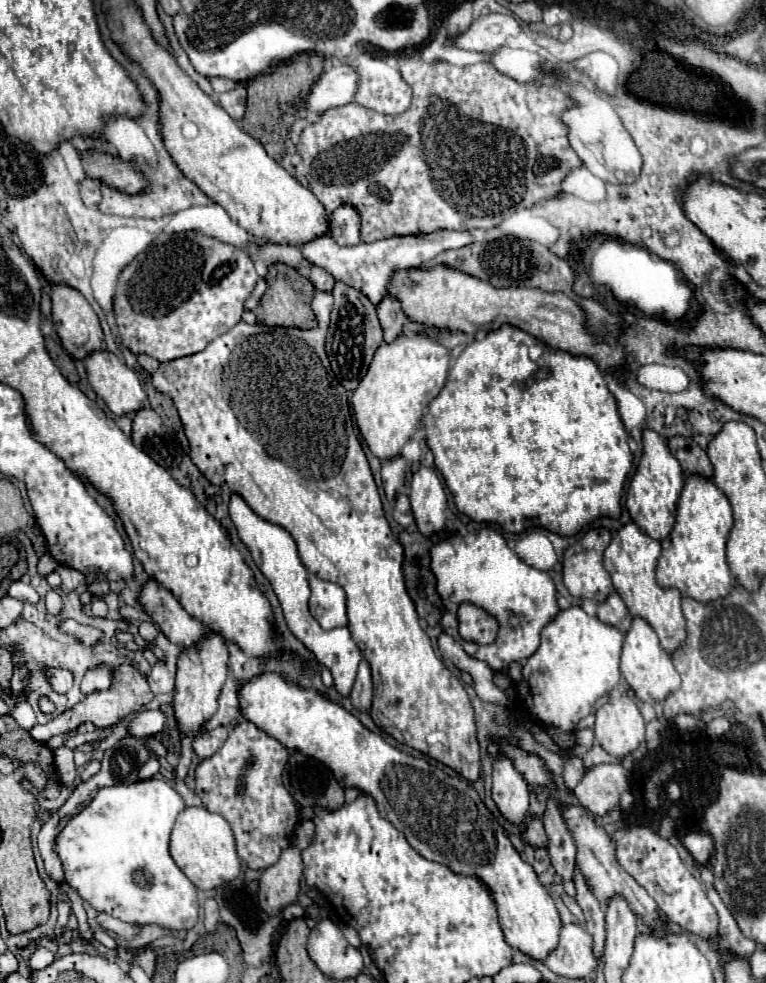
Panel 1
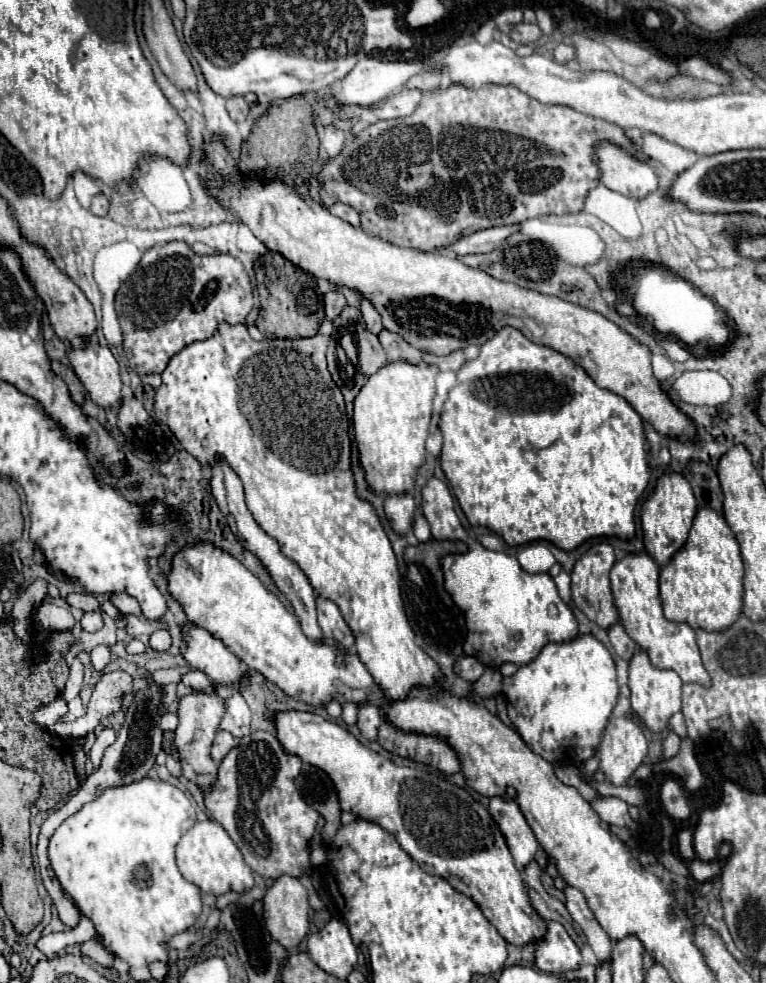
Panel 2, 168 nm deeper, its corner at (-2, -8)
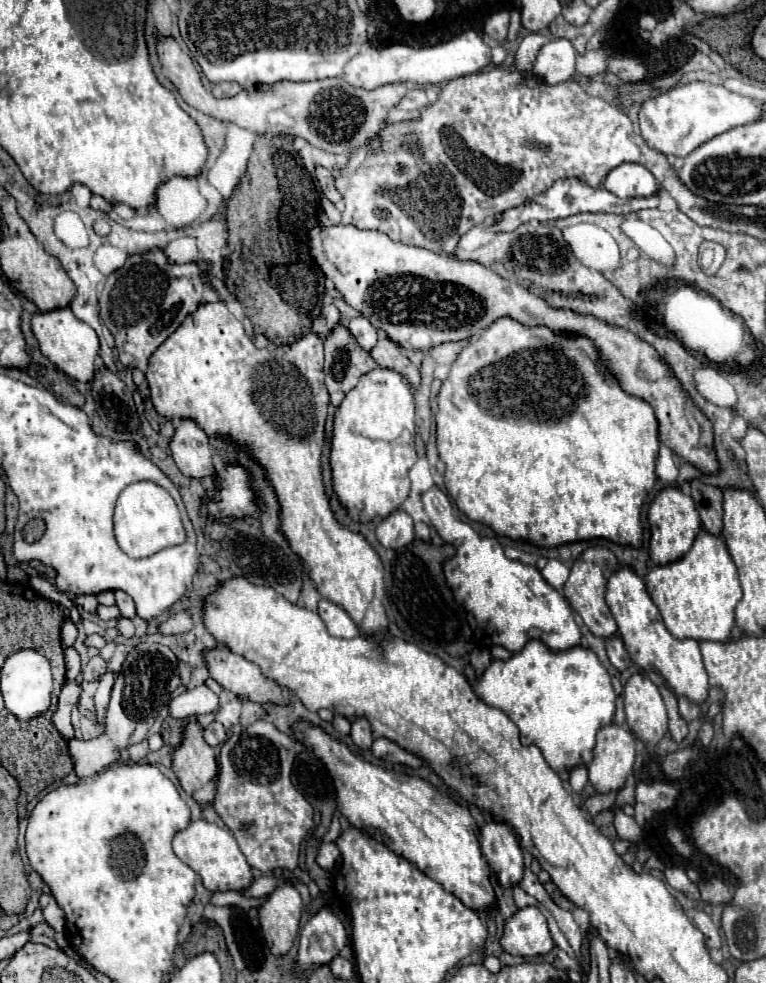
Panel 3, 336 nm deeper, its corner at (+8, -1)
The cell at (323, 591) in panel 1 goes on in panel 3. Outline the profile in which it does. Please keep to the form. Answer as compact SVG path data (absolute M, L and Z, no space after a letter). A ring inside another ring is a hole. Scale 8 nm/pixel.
M321 600L317 606L317 612L323 618L329 634L337 638L357 638L357 634L361 634L359 628L349 618L349 614L343 608L339 608L337 604L329 600Z

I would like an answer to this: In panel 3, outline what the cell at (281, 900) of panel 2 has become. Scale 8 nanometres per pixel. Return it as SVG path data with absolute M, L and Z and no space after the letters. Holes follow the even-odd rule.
M293 884L277 886L259 908L259 924L269 950L283 956L291 950L299 932L301 896Z

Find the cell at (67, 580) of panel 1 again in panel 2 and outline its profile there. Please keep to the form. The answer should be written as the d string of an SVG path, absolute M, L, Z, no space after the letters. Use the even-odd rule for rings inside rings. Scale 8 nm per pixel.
M79 591L79 593L71 593L69 597L67 597L67 603L71 605L71 607L77 607L77 609L81 609L81 611L99 611L99 601L91 595L91 593L83 593L83 591Z

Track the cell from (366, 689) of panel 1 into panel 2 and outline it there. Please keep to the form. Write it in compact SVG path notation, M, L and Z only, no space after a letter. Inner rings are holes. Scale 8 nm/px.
M361 705L359 707L359 721L357 721L357 727L361 731L361 735L367 739L367 741L377 741L377 729L381 725L381 713L375 705Z

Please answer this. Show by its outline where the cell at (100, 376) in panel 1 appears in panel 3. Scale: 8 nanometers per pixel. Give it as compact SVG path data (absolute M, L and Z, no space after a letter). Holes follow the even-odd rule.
M61 308L53 312L39 312L31 320L33 324L33 334L41 346L41 352L59 368L63 370L69 378L79 380L79 382L93 382L95 378L95 360L99 358L99 338L91 326L85 322L77 320L71 308Z

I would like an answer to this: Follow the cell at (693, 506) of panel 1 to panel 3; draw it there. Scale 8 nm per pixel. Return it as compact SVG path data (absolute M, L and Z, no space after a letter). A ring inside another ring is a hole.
M701 530L687 554L665 566L653 566L645 576L645 586L659 608L667 630L675 638L725 642L731 636L735 606L741 600L737 566L721 536Z

